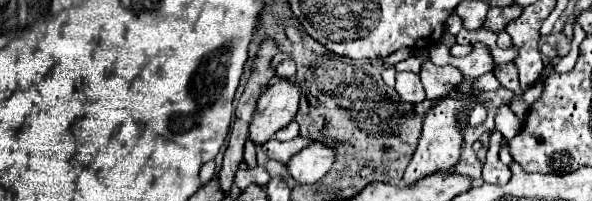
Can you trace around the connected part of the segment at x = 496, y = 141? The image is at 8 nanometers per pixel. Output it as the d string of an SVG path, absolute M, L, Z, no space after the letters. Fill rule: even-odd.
M496 130L489 140L489 152L487 152L487 160L483 164L483 180L491 182L491 184L507 184L511 178L511 170L509 166L505 166L499 160L500 143L503 140L502 134Z

